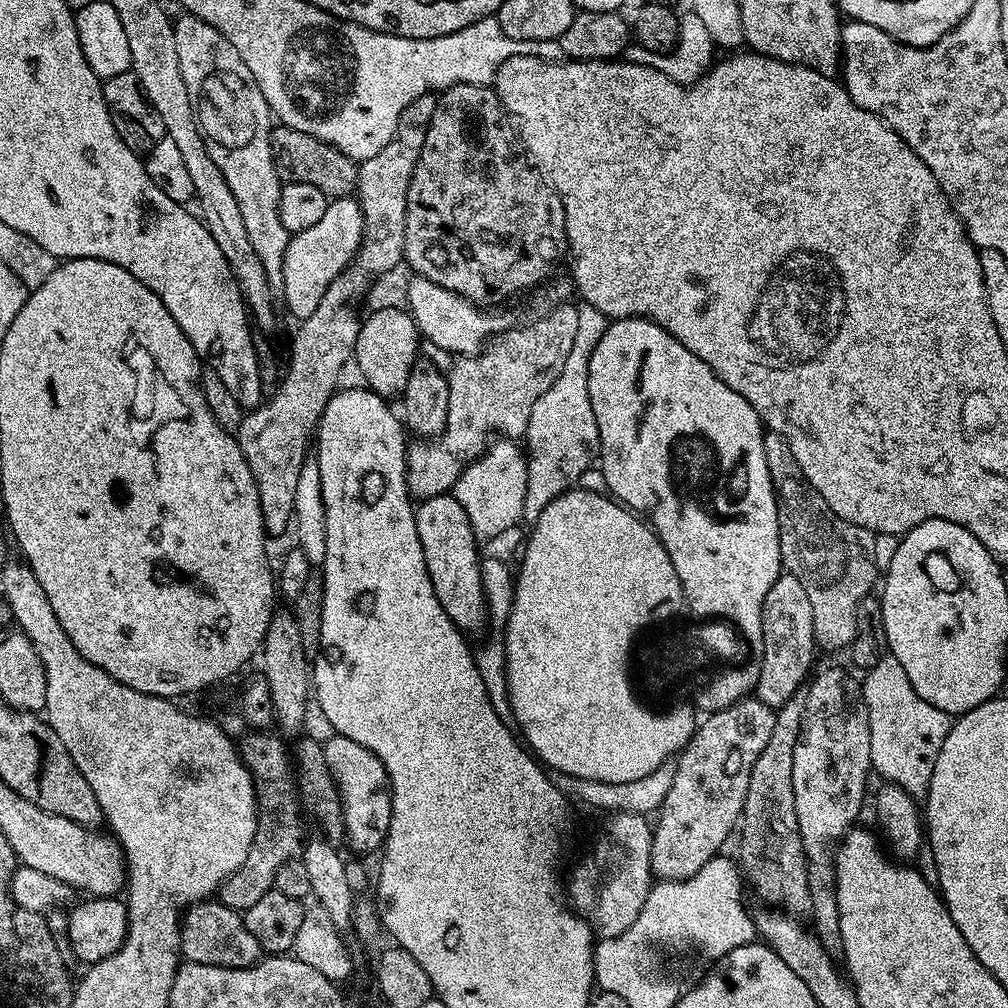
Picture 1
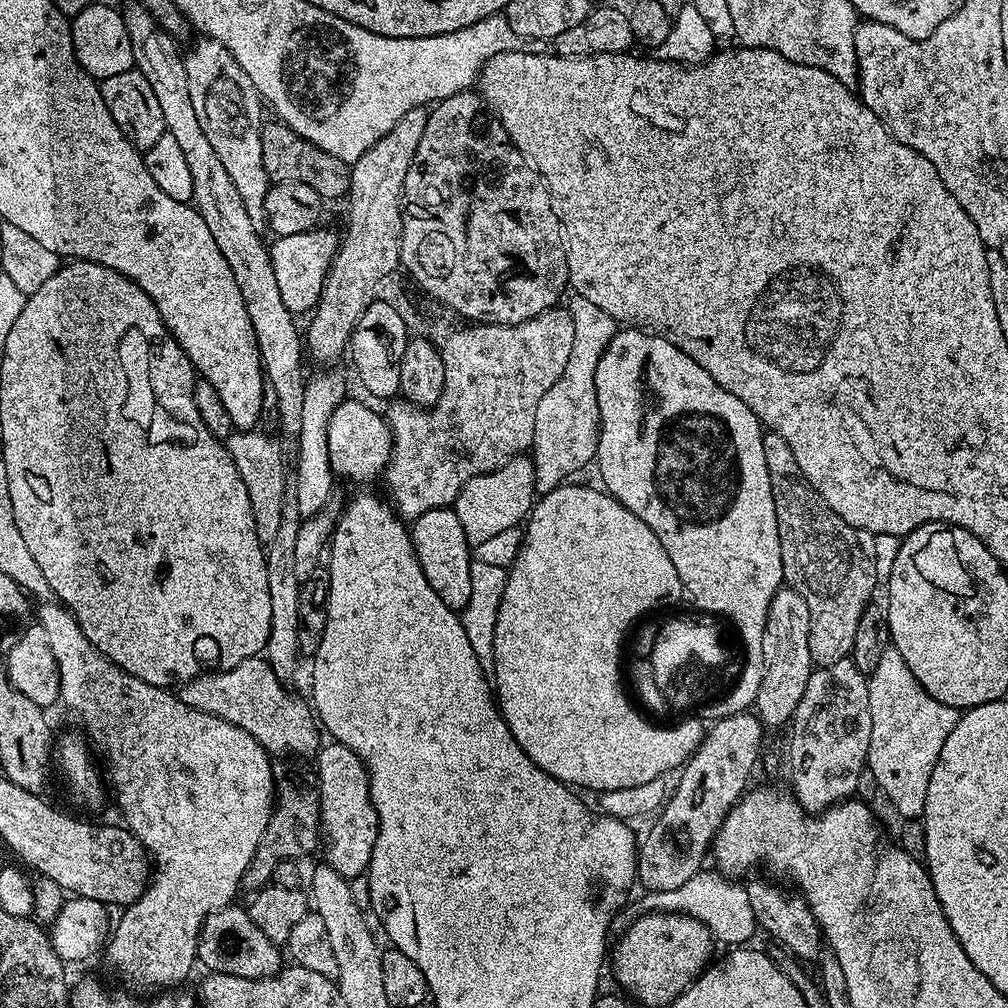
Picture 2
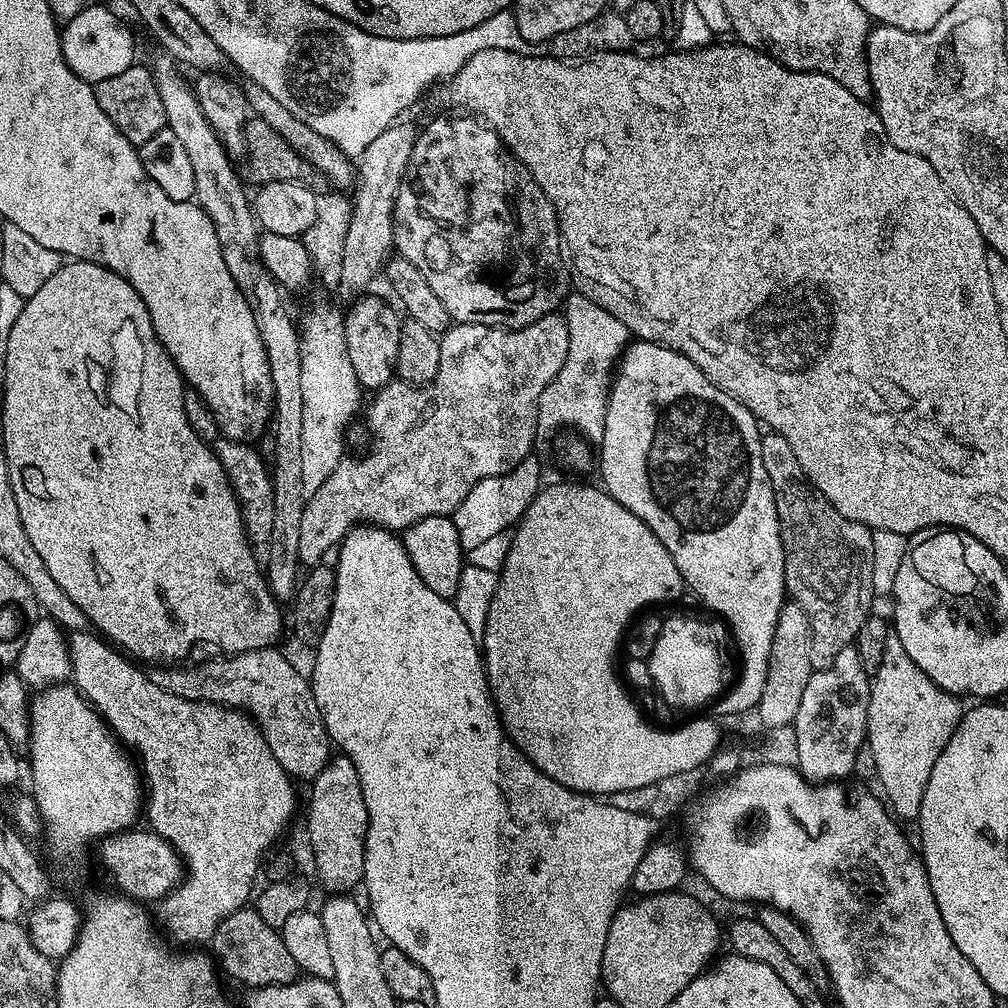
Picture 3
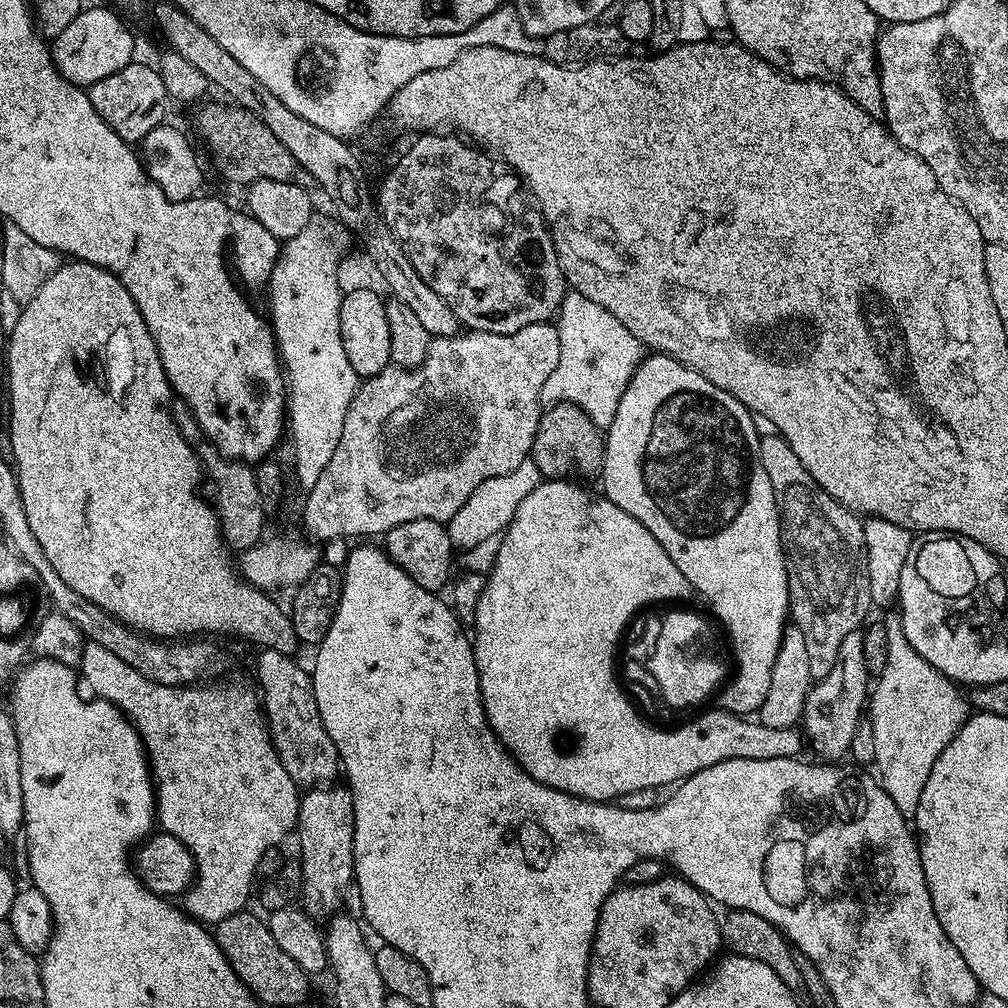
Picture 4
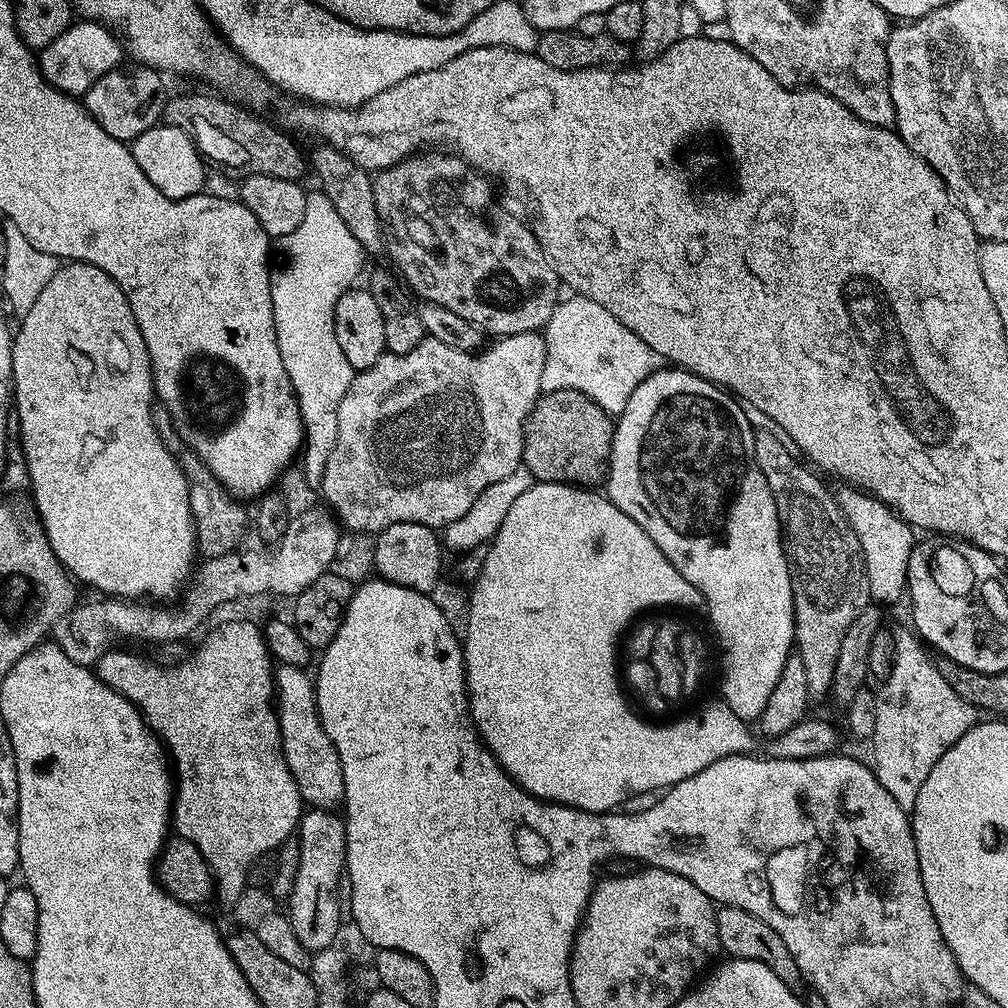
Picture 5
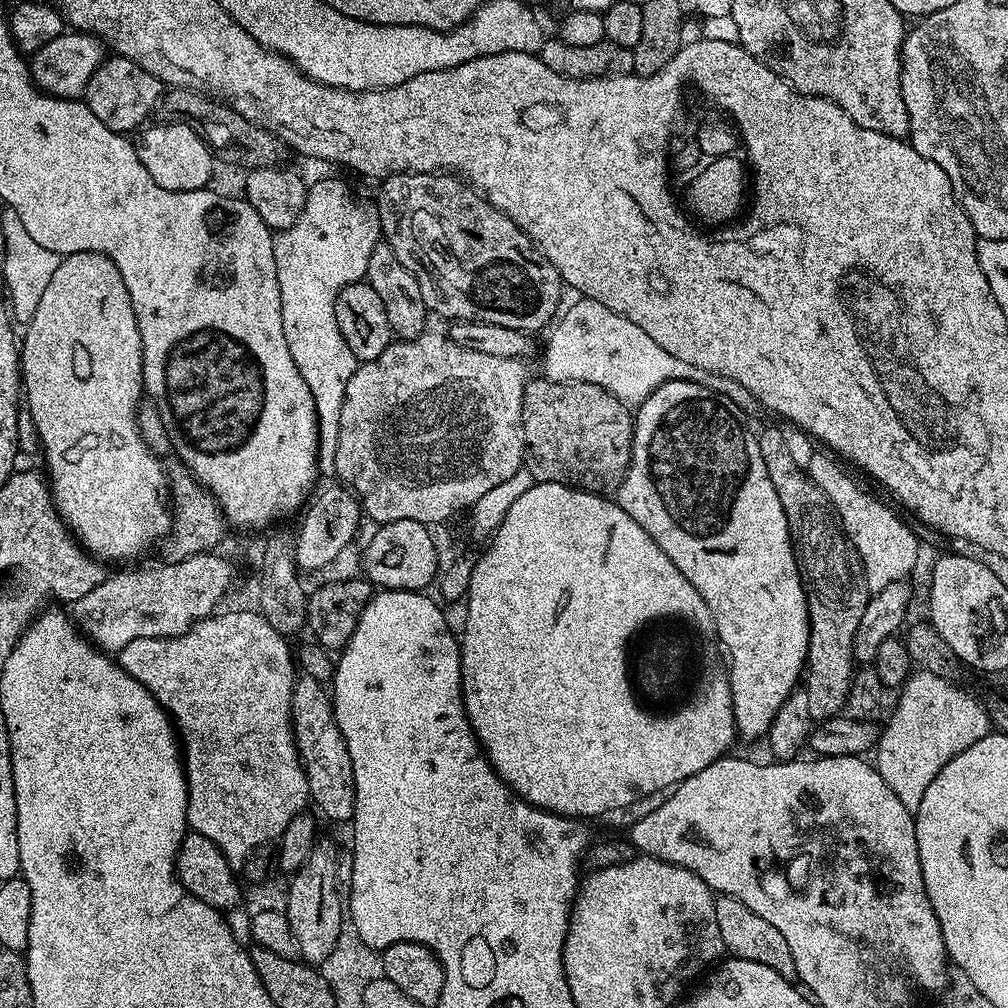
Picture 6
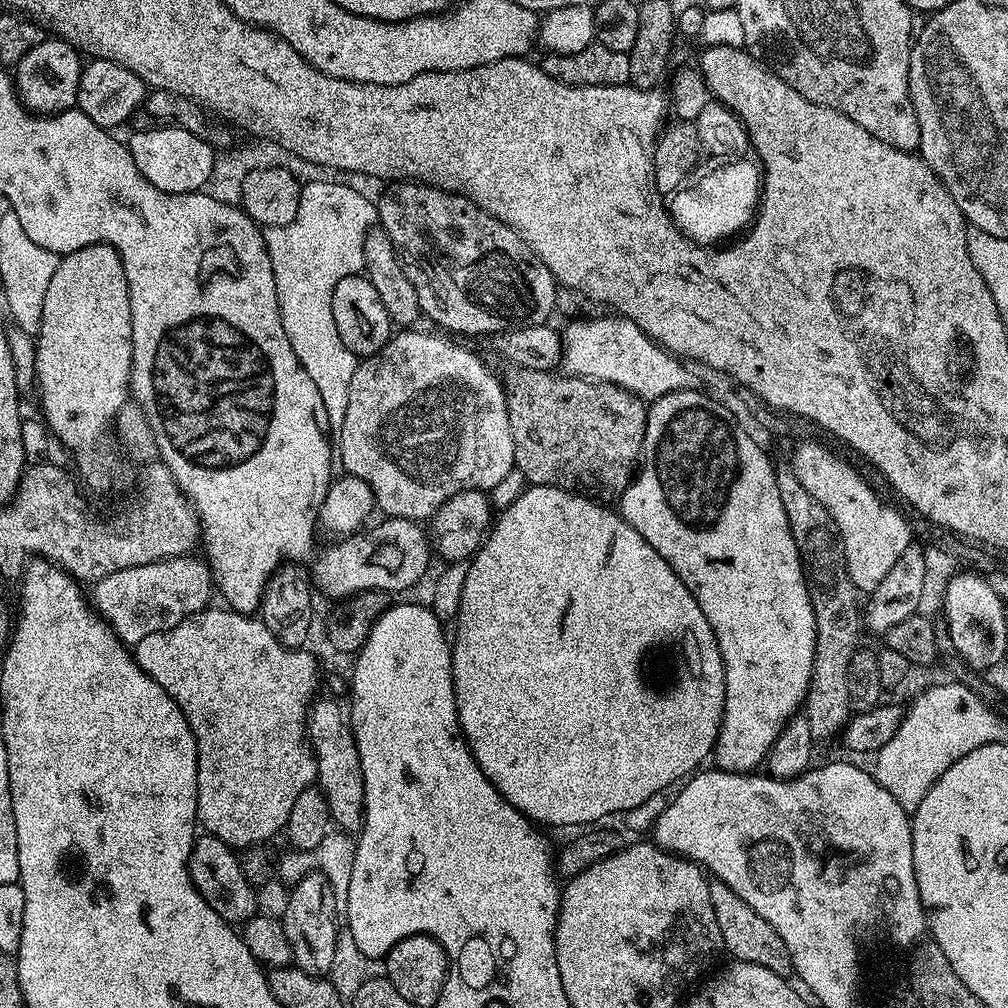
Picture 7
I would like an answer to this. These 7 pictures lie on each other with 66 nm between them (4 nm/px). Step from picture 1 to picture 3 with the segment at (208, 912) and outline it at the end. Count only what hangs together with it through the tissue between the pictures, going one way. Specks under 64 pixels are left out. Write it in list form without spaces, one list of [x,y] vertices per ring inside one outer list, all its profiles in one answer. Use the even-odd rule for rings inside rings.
[[[245,906],[227,916],[218,930],[214,930],[210,947],[211,955],[223,975],[233,976],[238,983],[244,984],[245,989],[289,984],[297,979],[298,969],[290,950],[286,950],[286,942],[282,942],[275,927],[262,920],[255,907]]]

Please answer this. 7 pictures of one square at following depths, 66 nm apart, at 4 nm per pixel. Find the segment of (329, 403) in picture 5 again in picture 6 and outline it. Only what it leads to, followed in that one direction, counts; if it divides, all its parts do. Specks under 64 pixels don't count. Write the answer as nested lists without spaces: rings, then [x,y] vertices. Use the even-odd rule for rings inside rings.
[[[316,180],[308,184],[308,197],[304,203],[302,214],[298,218],[298,222],[294,226],[283,229],[273,239],[272,249],[274,250],[274,266],[278,274],[278,294],[282,302],[282,330],[286,334],[286,346],[290,346],[290,358],[294,358],[294,366],[298,366],[298,370],[302,374],[302,378],[306,378],[306,386],[310,386],[310,394],[314,394],[314,406],[318,414],[318,422],[320,423],[320,446],[325,453],[332,454],[336,451],[336,443],[338,442],[338,426],[342,422],[342,402],[346,398],[346,382],[350,382],[350,378],[354,374],[354,370],[358,367],[356,355],[350,350],[350,346],[346,346],[346,338],[342,338],[342,330],[338,330],[338,318],[336,317],[336,299],[338,294],[346,286],[351,284],[359,284],[366,277],[366,266],[370,266],[370,250],[374,250],[374,246],[381,239],[380,216],[376,213],[375,207],[359,204],[352,197],[352,192],[340,180]]]

